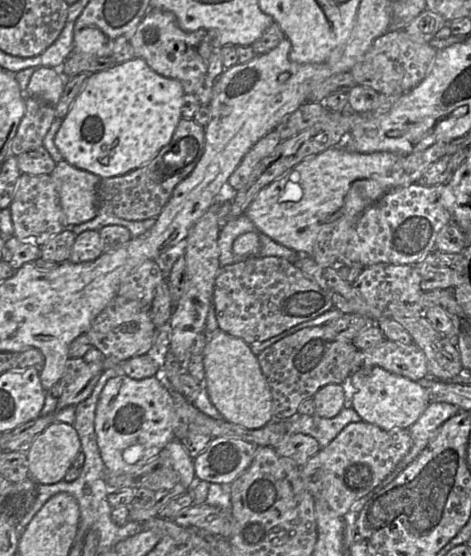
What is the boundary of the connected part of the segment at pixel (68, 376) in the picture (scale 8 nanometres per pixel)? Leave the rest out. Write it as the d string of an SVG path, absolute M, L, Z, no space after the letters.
M69 358L60 380L62 394L58 398L56 411L76 406L88 398L104 370L105 359L88 363L83 358Z

